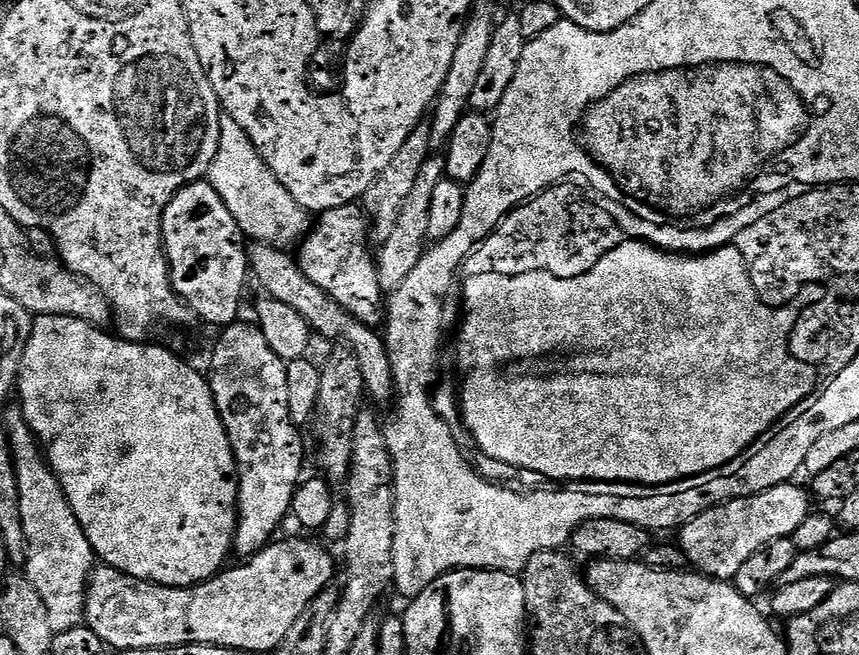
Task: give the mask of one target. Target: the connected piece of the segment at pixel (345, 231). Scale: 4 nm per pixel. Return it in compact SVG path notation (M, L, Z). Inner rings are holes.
M359 203L338 206L319 213L299 245L299 268L318 290L326 290L355 320L367 328L379 329L385 323L386 296L380 290L376 258L370 247L370 225Z

